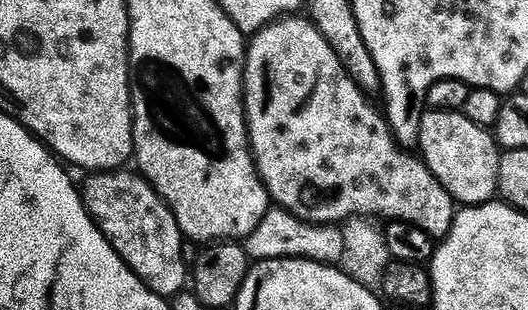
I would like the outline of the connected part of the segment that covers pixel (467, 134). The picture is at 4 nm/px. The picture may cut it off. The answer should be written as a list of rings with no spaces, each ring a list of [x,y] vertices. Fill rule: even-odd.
[[[428,109],[423,112],[418,124],[420,130],[420,151],[426,166],[432,170],[435,179],[451,193],[453,199],[460,205],[479,205],[490,203],[497,198],[500,186],[500,156],[498,146],[491,130],[479,127],[468,116],[459,111],[438,111]]]

